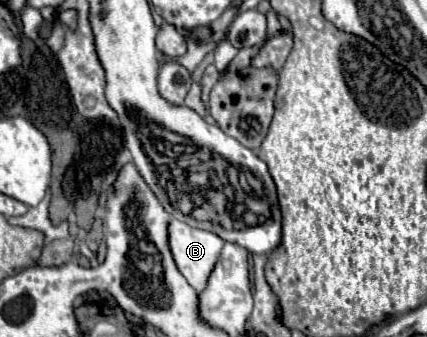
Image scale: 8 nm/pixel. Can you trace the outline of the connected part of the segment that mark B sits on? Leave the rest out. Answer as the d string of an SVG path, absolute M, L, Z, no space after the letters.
M174 219L168 227L168 243L178 271L196 291L202 291L224 241L210 231Z

